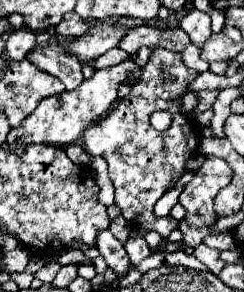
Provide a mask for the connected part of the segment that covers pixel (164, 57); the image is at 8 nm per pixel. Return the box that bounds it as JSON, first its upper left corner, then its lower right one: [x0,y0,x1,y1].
[83,49,201,237]

